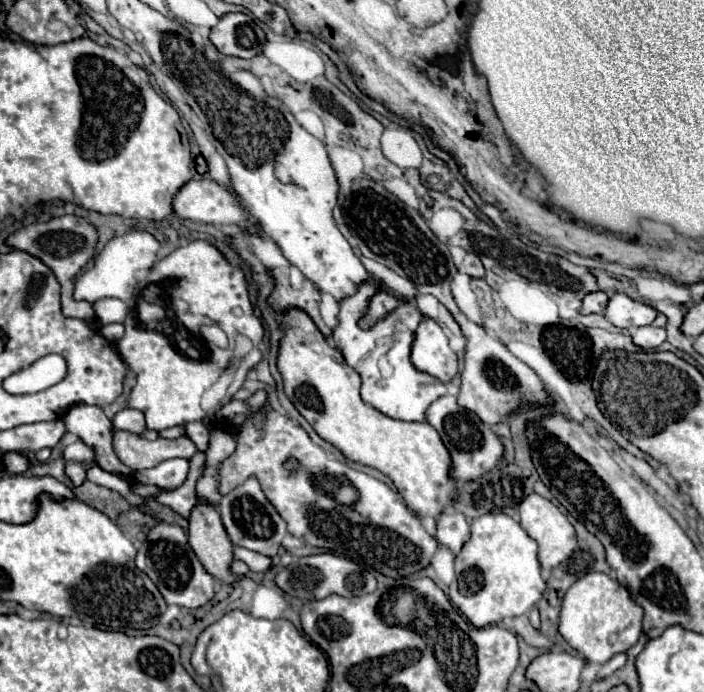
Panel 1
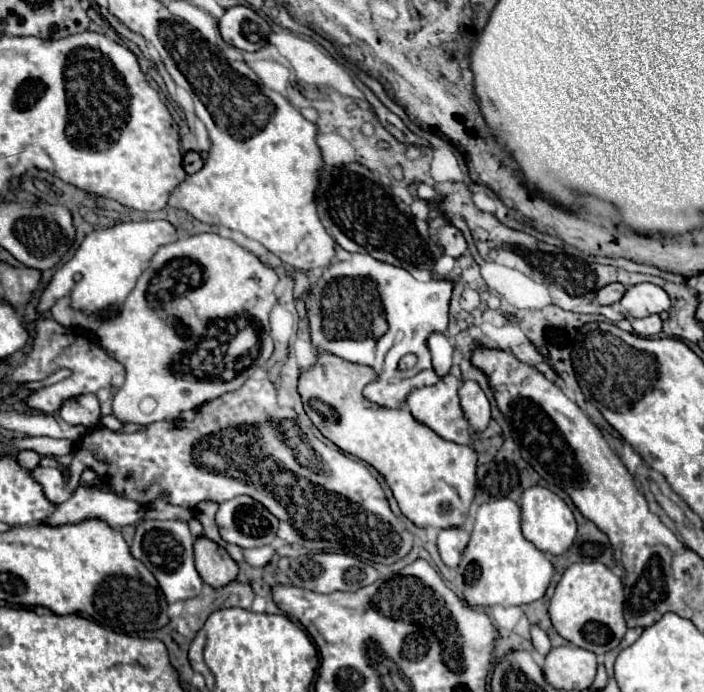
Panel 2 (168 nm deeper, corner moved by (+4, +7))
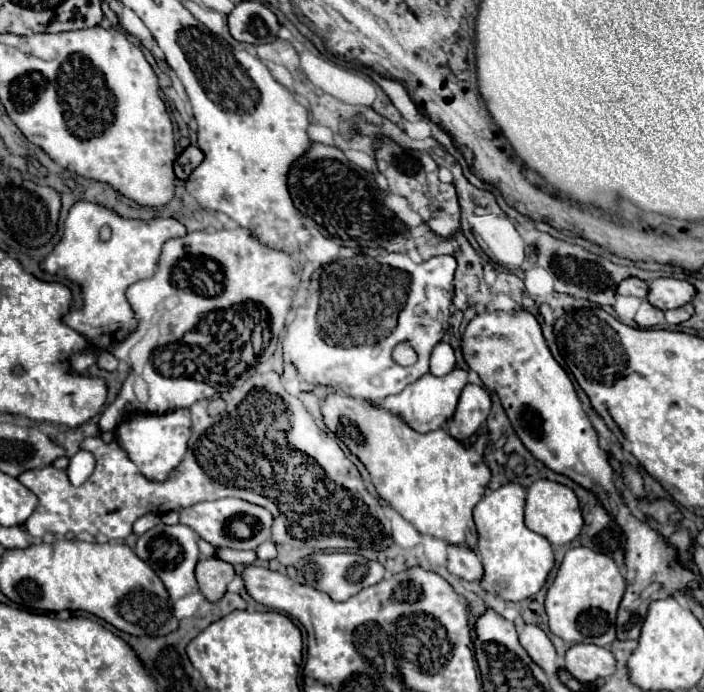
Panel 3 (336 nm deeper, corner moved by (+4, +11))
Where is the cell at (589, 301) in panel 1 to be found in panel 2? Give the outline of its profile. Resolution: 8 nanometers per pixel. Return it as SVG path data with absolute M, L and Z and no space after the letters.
M609 283L597 291L597 303L599 305L613 305L619 301L619 297L623 297L623 293L625 293L625 285Z

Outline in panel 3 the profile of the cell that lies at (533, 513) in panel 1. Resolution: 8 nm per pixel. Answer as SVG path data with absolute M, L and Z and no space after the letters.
M549 479L535 481L527 489L525 525L531 531L547 537L547 541L551 541L551 545L565 545L565 543L573 541L581 533L581 527L583 527L583 517L581 517L577 495L561 483L555 483L555 481L549 481Z

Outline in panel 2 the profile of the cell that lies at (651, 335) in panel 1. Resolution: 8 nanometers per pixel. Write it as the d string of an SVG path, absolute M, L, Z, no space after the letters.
M649 315L649 317L643 317L643 319L633 319L631 325L633 325L635 333L639 333L643 337L651 337L651 335L661 333L661 319L659 319L659 315Z

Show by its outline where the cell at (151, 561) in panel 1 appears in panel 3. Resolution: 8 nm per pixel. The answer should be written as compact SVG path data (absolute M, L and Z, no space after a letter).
M159 523L155 529L147 531L139 537L135 553L139 559L143 559L163 581L163 585L169 591L169 597L173 601L197 593L197 581L195 581L195 565L199 563L199 547L197 547L197 533L193 529L187 529L185 525L163 525Z

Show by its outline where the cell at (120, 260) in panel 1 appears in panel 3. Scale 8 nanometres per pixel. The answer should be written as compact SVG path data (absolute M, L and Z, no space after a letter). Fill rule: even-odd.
M77 201L69 209L69 215L65 219L63 237L55 245L55 249L47 255L41 269L45 273L59 273L59 275L65 275L65 277L81 283L81 305L75 303L75 307L65 315L65 324L82 333L89 340L90 353L81 353L73 359L73 367L77 373L83 373L89 365L95 363L95 357L101 351L109 351L115 343L123 341L131 333L131 329L135 327L135 315L125 297L125 291L129 285L133 285L141 279L147 279L155 273L159 257L161 257L161 247L165 241L169 241L173 237L183 237L183 227L177 219L171 219L171 217L169 219L149 219L149 221L127 219L127 217L121 217L115 211L111 211L103 205L97 205L97 203L91 203L91 201ZM103 225L111 227L111 237L107 241L99 239L99 229Z

